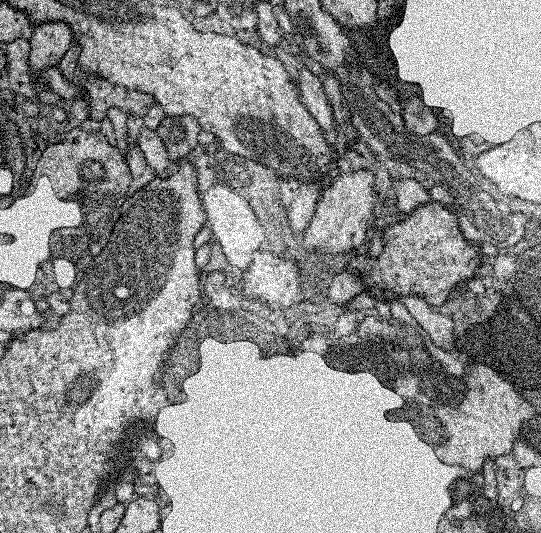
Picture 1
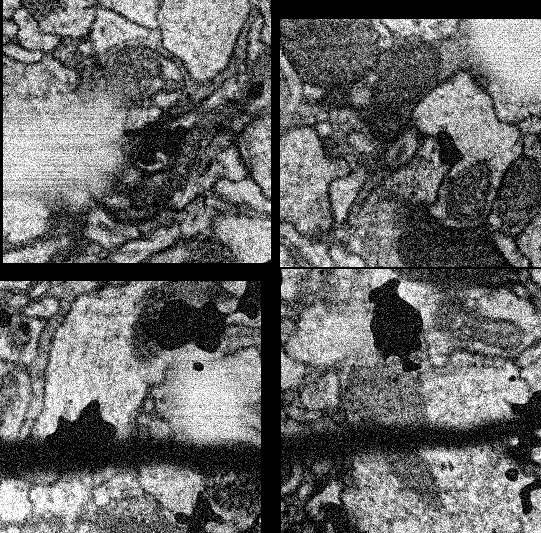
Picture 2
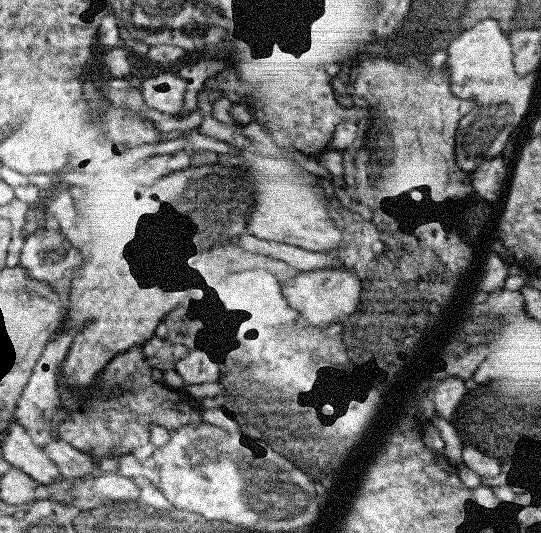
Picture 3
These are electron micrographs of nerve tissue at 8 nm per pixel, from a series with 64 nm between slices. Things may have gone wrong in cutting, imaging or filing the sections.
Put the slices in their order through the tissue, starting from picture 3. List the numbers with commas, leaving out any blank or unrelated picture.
3, 2, 1

